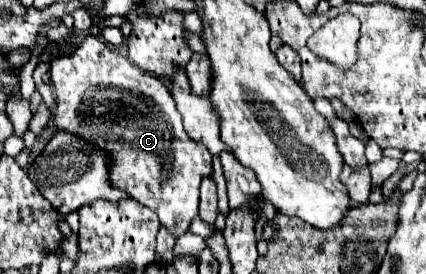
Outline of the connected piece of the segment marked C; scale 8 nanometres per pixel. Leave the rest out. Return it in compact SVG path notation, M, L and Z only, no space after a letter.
M88 35L82 43L70 49L66 55L52 59L50 75L56 91L56 111L52 125L62 131L82 131L82 137L108 151L112 165L112 183L128 191L132 199L152 209L160 223L176 237L188 231L190 221L198 215L198 187L200 181L212 173L212 155L204 145L198 145L188 137L182 127L182 117L174 105L174 99L162 79L146 75L116 47L110 47L100 37Z

